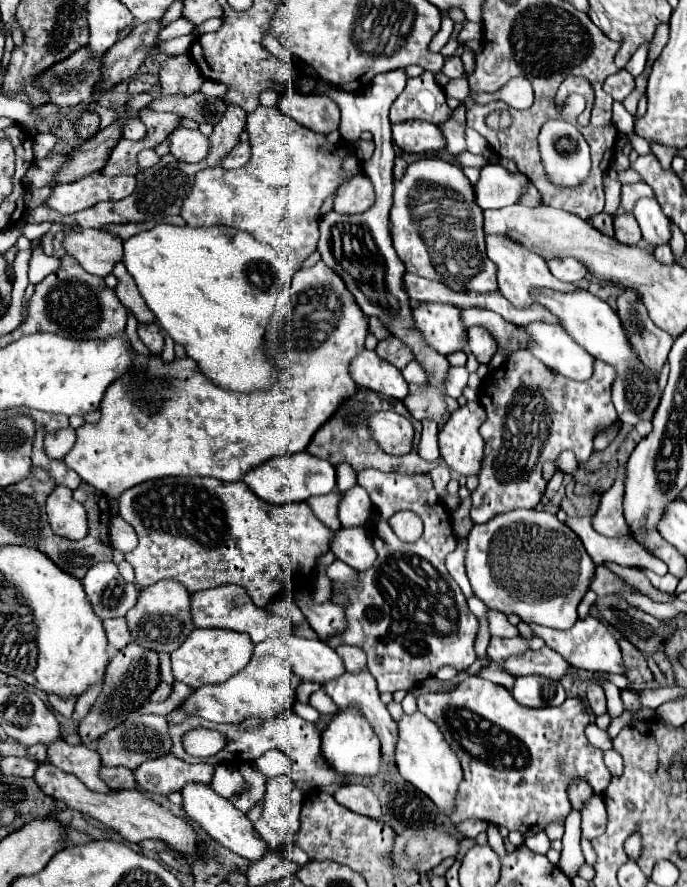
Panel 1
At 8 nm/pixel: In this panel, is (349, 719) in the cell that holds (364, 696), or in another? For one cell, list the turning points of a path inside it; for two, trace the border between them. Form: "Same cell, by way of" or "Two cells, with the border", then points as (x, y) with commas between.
Two cells, with the border (339, 710), (357, 709), (363, 713), (363, 716), (373, 727), (375, 734), (379, 737), (383, 760)

